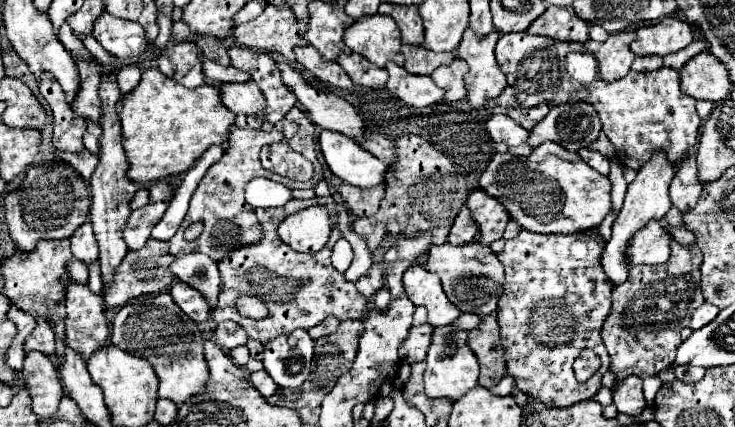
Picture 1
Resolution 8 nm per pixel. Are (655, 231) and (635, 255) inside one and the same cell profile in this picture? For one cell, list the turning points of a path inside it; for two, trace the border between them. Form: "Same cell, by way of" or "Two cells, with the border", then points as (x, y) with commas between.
Same cell, by way of (646, 244)

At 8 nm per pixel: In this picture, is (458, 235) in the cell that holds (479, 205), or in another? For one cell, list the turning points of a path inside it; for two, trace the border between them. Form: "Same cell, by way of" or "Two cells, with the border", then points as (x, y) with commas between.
Two cells, with the border (466, 205), (471, 211), (471, 218), (479, 227), (479, 232), (481, 233), (480, 242)

